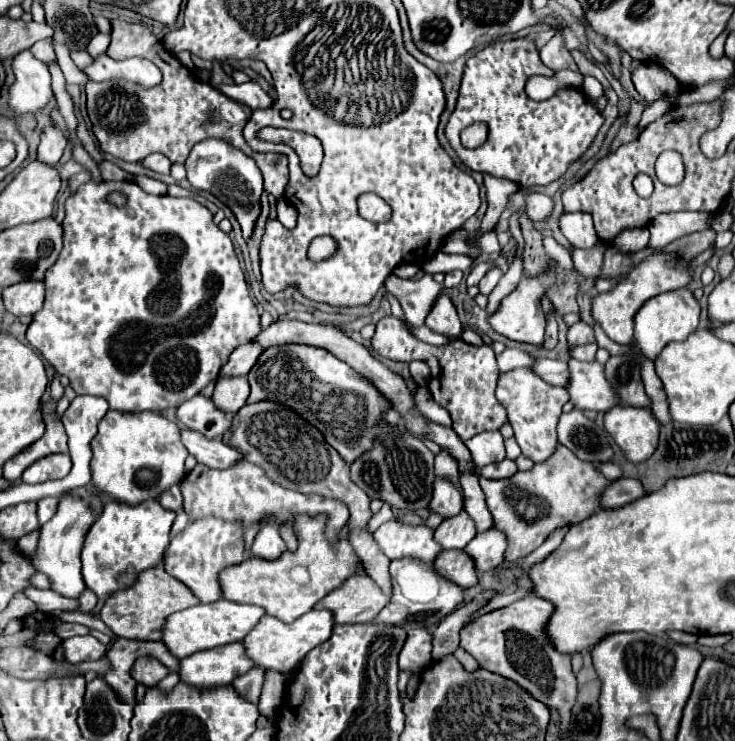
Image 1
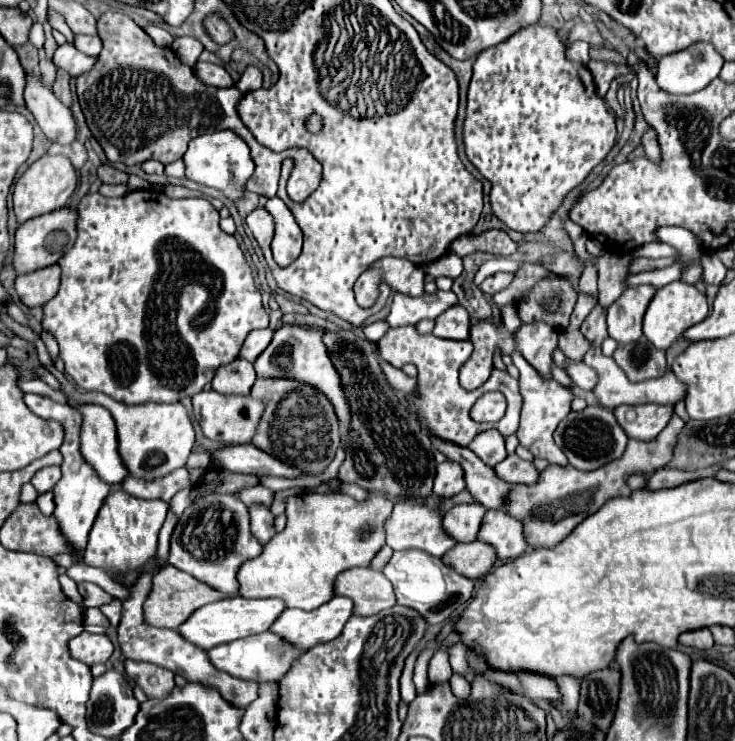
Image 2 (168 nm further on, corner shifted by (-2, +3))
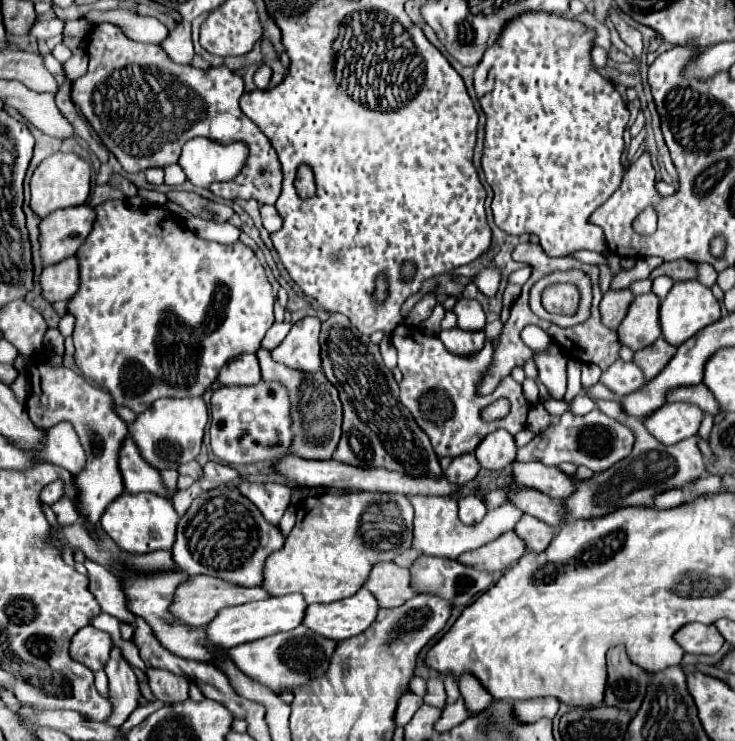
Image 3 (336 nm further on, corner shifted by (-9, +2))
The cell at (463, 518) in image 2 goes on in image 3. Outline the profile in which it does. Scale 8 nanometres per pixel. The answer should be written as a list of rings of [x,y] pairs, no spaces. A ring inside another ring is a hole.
[[[470,495],[470,497],[462,497],[458,501],[460,505],[460,521],[466,523],[466,525],[476,525],[484,519],[486,515],[486,505],[482,503],[480,497],[476,495]]]

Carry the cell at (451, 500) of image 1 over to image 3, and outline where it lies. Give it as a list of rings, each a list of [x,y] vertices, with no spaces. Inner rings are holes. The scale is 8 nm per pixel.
[[[466,453],[462,457],[452,459],[450,467],[444,471],[444,477],[448,481],[458,481],[458,485],[466,485],[468,481],[472,481],[476,477],[478,469],[480,469],[480,463],[474,457],[474,453]]]

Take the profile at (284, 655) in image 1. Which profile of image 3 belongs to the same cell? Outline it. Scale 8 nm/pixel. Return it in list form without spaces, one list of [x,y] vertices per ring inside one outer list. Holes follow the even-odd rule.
[[[360,589],[348,599],[340,599],[328,605],[308,605],[302,625],[326,639],[340,641],[362,633],[374,621],[376,613],[378,603],[374,595],[366,589]]]

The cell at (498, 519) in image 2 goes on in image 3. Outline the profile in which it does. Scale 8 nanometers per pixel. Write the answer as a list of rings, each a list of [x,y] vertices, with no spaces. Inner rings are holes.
[[[522,515],[522,519],[514,527],[514,533],[524,541],[526,551],[536,551],[536,553],[544,551],[554,537],[550,525],[538,521],[530,515]]]

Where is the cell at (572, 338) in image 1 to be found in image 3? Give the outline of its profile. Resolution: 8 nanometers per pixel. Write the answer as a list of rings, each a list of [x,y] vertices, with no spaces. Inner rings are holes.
[[[622,289],[622,291],[608,291],[604,293],[602,301],[600,301],[600,315],[602,315],[602,323],[608,327],[608,329],[618,329],[620,321],[624,319],[626,311],[628,311],[628,305],[632,303],[634,295],[628,291],[628,289]]]

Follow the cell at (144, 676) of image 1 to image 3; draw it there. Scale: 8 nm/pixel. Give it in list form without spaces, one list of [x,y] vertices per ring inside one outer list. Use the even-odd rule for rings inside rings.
[[[148,669],[146,671],[148,685],[154,697],[162,703],[176,703],[188,699],[188,679],[182,675],[174,675],[162,669]]]

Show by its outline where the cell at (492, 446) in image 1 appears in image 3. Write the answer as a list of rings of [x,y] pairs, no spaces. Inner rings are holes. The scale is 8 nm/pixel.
[[[504,429],[486,435],[476,449],[476,459],[484,469],[502,471],[506,465],[510,465],[516,459],[514,437]]]

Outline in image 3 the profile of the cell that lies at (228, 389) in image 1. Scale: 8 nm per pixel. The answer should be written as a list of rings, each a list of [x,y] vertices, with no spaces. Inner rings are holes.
[[[244,353],[242,357],[236,357],[228,365],[224,365],[218,375],[218,381],[226,387],[256,385],[260,379],[260,365],[254,353]]]

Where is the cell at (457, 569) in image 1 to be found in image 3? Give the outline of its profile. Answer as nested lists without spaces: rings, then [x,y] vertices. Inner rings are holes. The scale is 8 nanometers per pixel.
[[[504,533],[502,537],[482,545],[480,549],[474,551],[466,551],[458,557],[458,561],[462,561],[462,565],[474,567],[474,569],[482,569],[482,571],[490,571],[490,573],[500,573],[506,567],[512,565],[512,561],[516,563],[522,555],[526,553],[524,543],[516,537],[516,533]]]

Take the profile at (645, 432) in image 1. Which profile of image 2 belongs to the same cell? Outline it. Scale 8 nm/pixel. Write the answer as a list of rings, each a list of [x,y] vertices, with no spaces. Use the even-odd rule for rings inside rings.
[[[641,404],[641,406],[619,406],[613,410],[617,422],[635,440],[655,440],[657,434],[669,424],[675,414],[671,404]]]

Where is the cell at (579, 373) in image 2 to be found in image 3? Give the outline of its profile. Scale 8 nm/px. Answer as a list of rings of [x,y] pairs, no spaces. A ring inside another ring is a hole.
[[[614,361],[614,365],[610,365],[606,371],[602,371],[600,383],[606,385],[618,399],[622,399],[624,395],[630,395],[630,393],[642,389],[642,385],[646,381],[644,381],[642,371],[634,363]]]

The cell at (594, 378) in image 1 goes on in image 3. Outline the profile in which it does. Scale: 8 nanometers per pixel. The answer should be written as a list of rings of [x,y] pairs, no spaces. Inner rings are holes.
[[[704,383],[668,389],[668,391],[666,391],[666,401],[668,401],[668,403],[674,403],[674,401],[686,401],[686,403],[698,405],[702,411],[718,413],[718,403],[716,403],[714,395],[706,389]]]

